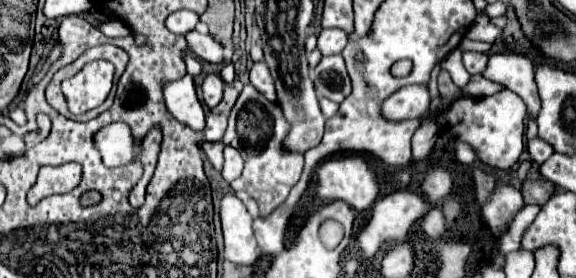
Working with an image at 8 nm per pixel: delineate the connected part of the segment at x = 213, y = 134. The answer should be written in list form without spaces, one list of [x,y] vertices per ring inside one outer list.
[[[207,112],[207,124],[203,130],[205,140],[215,142],[221,140],[225,134],[225,126],[227,126],[227,116],[225,114],[215,114],[215,112]]]

